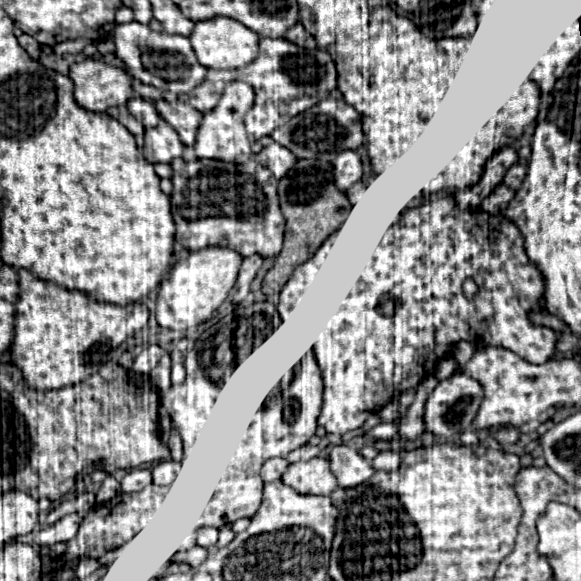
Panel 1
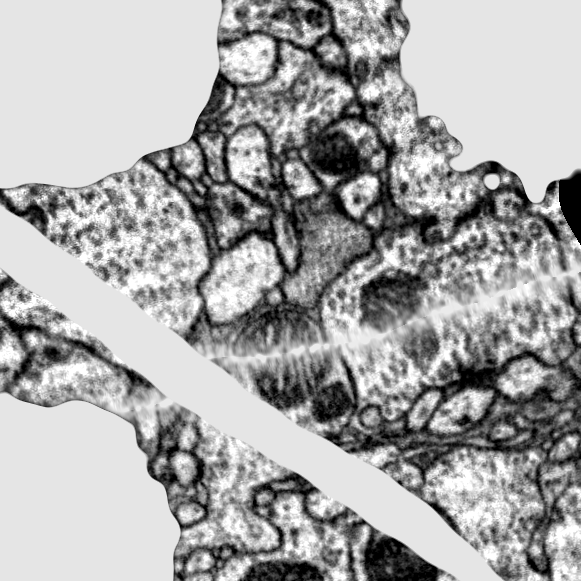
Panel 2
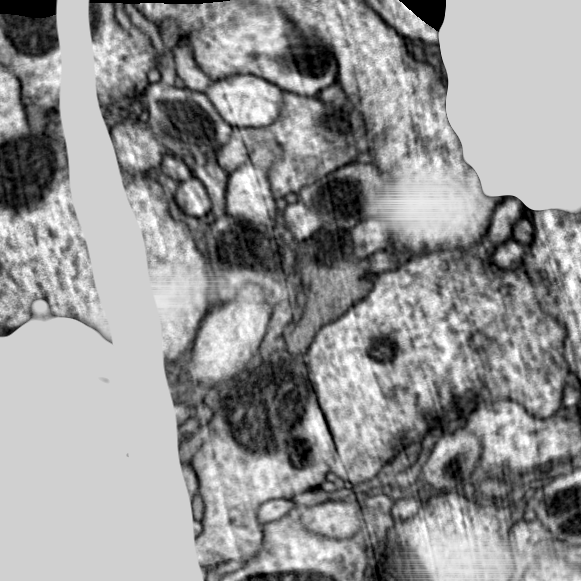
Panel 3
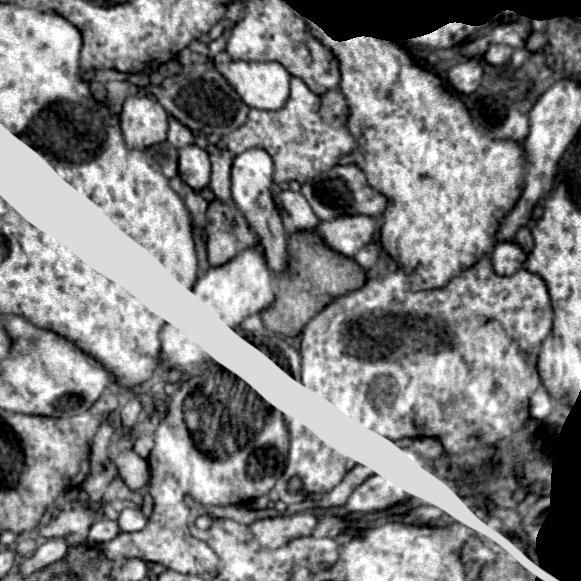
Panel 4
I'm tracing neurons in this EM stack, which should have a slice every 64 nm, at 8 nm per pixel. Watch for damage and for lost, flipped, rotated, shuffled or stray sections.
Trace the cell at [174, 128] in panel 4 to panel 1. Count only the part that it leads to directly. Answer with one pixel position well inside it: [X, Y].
[145, 112]

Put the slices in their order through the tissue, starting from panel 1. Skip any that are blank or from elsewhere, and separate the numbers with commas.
1, 3, 2, 4

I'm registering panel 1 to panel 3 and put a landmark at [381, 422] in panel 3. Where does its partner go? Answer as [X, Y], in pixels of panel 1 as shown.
[376, 375]

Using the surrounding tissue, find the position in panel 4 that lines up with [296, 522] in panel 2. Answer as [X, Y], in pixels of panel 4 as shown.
[234, 550]

